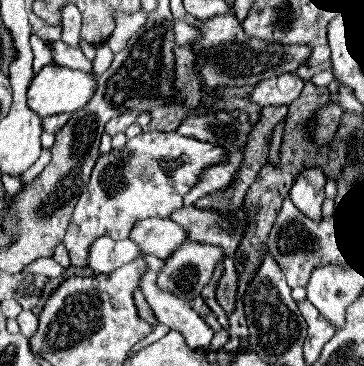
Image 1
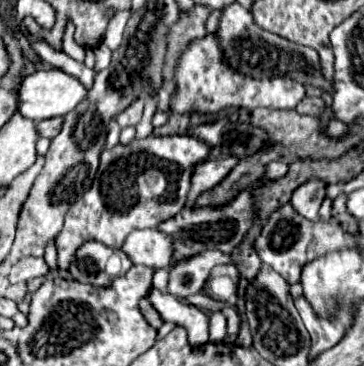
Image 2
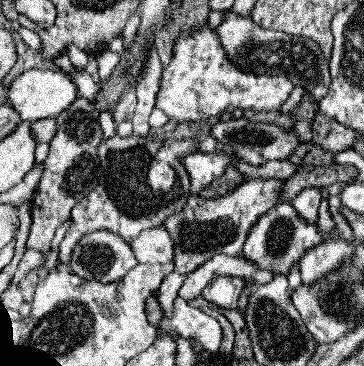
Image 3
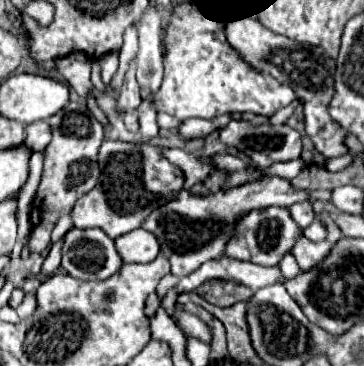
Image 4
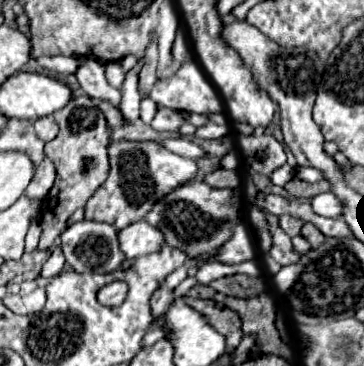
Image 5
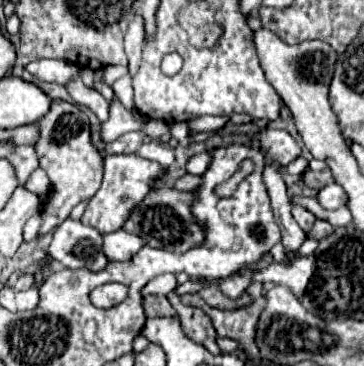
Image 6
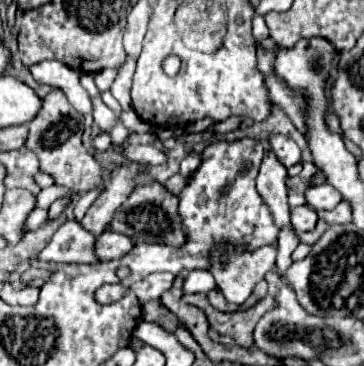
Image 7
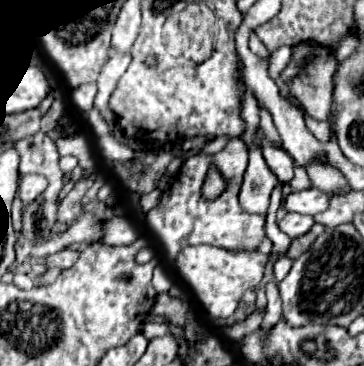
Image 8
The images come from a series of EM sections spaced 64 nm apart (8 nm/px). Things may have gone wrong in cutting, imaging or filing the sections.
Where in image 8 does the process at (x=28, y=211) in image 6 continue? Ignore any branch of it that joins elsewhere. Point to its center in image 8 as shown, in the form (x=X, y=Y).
(x=34, y=185)

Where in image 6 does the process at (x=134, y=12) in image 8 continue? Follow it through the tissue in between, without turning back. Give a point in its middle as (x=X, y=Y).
(x=134, y=41)

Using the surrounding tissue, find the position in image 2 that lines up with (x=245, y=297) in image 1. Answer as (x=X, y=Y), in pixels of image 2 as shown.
(x=243, y=292)

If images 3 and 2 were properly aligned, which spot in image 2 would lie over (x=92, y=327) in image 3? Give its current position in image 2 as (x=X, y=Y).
(x=90, y=331)

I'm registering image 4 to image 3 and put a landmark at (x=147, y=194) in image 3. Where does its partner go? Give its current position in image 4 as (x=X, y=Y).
(x=142, y=194)

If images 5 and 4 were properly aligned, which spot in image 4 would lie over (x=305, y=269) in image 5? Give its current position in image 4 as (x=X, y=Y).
(x=320, y=265)

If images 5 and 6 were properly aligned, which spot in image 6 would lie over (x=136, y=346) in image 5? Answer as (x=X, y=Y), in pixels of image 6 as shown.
(x=135, y=345)

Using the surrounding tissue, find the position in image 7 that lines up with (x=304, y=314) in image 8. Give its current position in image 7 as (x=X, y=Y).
(x=318, y=303)

